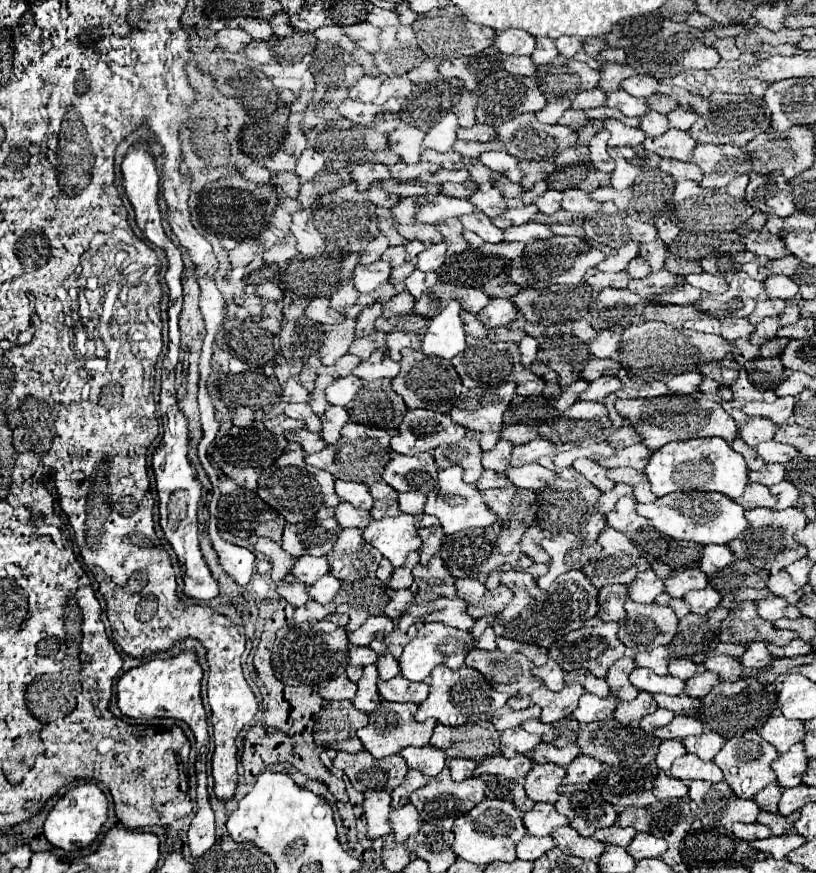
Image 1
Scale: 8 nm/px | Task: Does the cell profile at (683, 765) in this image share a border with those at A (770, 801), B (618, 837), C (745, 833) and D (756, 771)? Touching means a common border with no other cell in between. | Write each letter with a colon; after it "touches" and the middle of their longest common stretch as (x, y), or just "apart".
A: apart
B: apart
C: apart
D: touches (719, 768)

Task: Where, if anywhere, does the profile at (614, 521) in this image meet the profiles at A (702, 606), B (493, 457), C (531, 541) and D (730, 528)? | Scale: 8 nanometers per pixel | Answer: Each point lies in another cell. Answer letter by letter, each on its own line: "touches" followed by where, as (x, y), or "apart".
A: apart
B: apart
C: apart
D: touches (640, 514)

